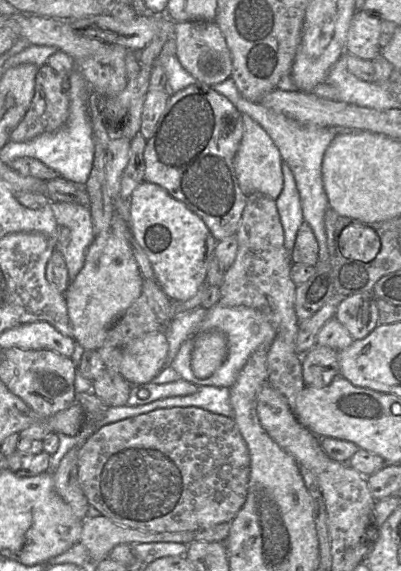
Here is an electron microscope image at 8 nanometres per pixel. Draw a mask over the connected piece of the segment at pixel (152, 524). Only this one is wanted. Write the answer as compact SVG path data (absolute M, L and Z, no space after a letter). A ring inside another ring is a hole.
M172 407L102 427L80 447L78 474L89 505L117 525L154 533L196 531L230 523L242 508L247 498L250 455L233 418L199 407Z

